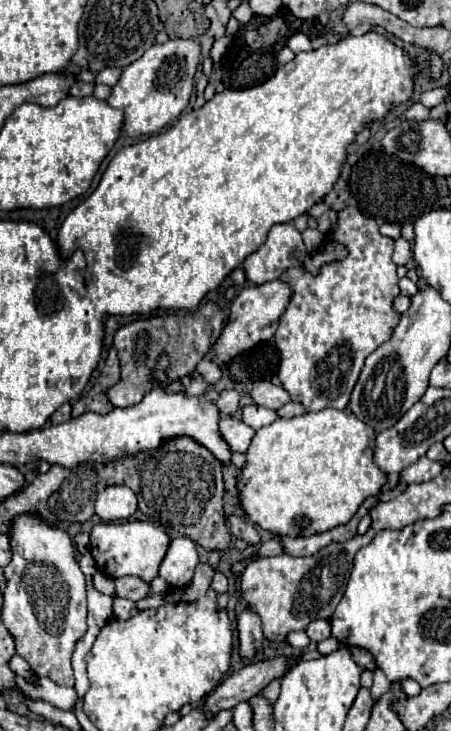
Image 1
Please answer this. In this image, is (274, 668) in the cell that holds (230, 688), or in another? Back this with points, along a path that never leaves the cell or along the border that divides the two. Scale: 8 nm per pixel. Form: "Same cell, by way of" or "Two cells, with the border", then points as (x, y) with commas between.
Same cell, by way of (247, 676)

